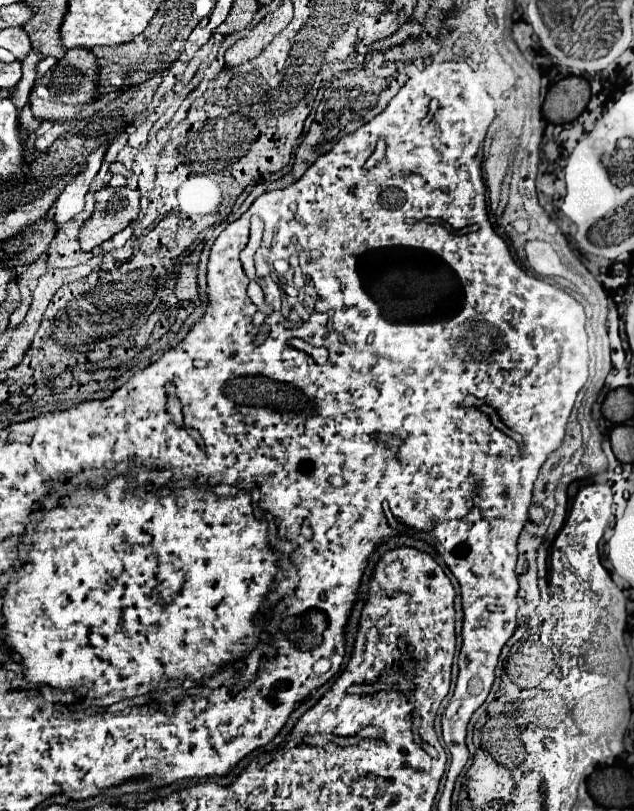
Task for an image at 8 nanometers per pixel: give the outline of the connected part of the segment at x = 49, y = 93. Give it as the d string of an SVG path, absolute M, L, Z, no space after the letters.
M83 47L69 49L67 55L63 55L57 65L53 65L45 75L41 75L35 81L35 87L31 89L31 95L29 95L29 107L33 115L37 119L47 119L53 123L75 119L83 107L91 105L97 99L97 95L93 93L97 75L99 75L97 57L91 55L91 51Z

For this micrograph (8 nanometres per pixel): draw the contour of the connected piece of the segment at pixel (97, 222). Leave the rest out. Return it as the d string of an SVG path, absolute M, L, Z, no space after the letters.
M103 187L95 193L95 211L81 225L81 251L89 251L131 225L139 215L139 191L129 187Z

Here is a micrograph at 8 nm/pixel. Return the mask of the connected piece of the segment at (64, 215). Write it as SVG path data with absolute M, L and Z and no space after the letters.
M107 143L105 147L97 147L97 151L93 151L93 155L89 155L89 161L85 165L85 169L63 189L63 193L57 197L53 209L55 209L55 223L61 227L63 223L67 223L69 219L73 219L85 205L85 193L93 181L93 177L99 173L105 151L107 151Z

